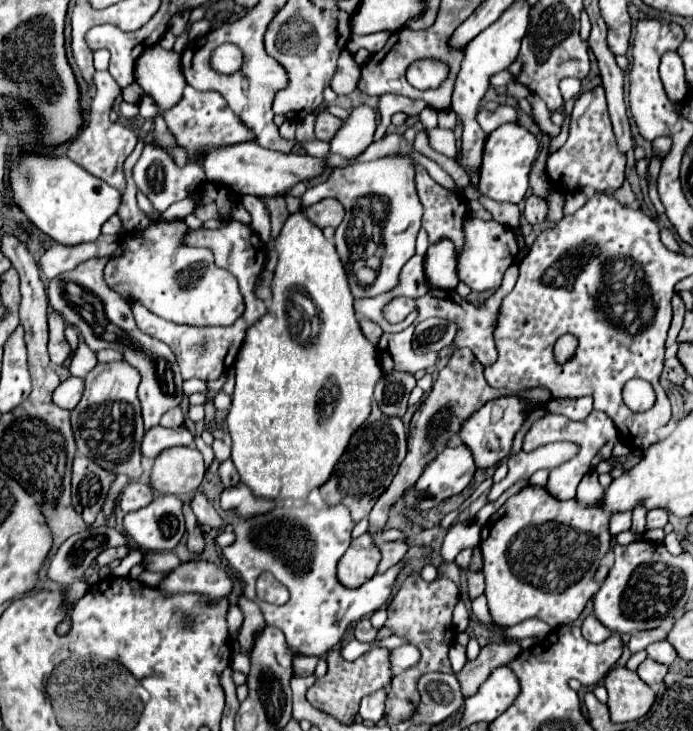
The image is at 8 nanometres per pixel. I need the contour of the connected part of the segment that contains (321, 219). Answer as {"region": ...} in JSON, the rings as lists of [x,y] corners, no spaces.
{"region":[[[325,198],[325,200],[309,206],[309,208],[305,210],[305,214],[307,214],[307,218],[309,218],[313,224],[317,224],[319,228],[325,228],[325,226],[337,228],[337,226],[341,224],[343,216],[345,216],[345,208],[343,208],[343,204],[341,204],[339,200],[335,200],[335,198]]]}

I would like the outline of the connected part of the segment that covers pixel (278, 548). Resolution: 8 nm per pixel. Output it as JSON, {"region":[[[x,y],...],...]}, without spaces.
{"region":[[[313,504],[295,508],[283,506],[273,508],[267,514],[239,518],[233,526],[235,542],[221,550],[227,564],[245,582],[243,594],[249,600],[259,604],[259,598],[255,596],[255,580],[261,572],[271,572],[281,584],[289,588],[291,598],[285,606],[259,604],[259,608],[267,624],[275,624],[283,630],[289,646],[297,650],[297,654],[327,654],[341,642],[351,622],[361,620],[365,614],[373,614],[391,596],[395,578],[399,576],[403,562],[382,574],[376,573],[359,588],[345,588],[337,580],[335,566],[347,550],[347,544],[351,542],[353,526],[355,522],[351,520],[343,504],[323,506],[321,510],[317,510]]]}

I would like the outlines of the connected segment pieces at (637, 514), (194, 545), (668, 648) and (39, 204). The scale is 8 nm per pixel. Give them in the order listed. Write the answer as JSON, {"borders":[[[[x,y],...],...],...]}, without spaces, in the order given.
{"borders":[[[[635,506],[633,510],[635,510],[633,512],[633,530],[641,538],[641,534],[645,532],[645,514],[647,514],[647,510],[645,510],[645,506]]],[[[185,504],[185,522],[187,522],[187,548],[191,554],[201,554],[203,548],[205,548],[205,538],[203,538],[203,532],[199,530],[197,526],[197,518],[195,514],[191,512],[189,504]]],[[[661,640],[661,642],[655,642],[655,644],[647,646],[647,654],[649,654],[651,660],[655,660],[659,664],[665,664],[665,666],[673,664],[675,658],[677,658],[675,648],[667,640]]],[[[13,150],[13,154],[17,160],[11,164],[11,194],[15,196],[15,206],[27,214],[29,222],[59,244],[97,240],[103,222],[121,204],[121,192],[85,172],[69,158],[51,158],[45,154],[25,156],[19,150]]]]}

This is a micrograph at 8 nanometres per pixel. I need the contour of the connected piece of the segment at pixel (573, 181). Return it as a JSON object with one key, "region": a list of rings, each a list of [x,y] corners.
{"region":[[[603,86],[583,92],[571,112],[567,142],[547,160],[547,176],[557,190],[579,190],[593,186],[595,192],[617,190],[625,180],[625,154],[619,152],[617,140],[607,114]]]}

